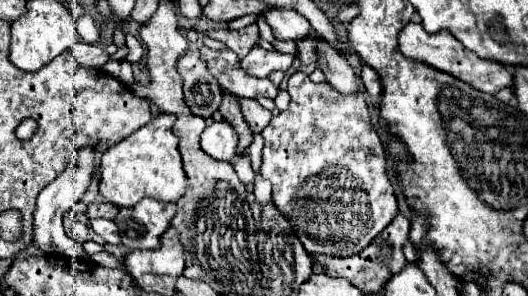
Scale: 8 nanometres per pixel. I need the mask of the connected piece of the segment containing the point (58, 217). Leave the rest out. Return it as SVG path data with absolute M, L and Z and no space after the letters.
M84 148L82 152L78 152L78 160L76 164L70 164L70 168L66 168L50 186L46 186L36 200L36 210L34 210L34 228L32 228L32 244L46 252L46 254L58 254L58 256L68 256L74 260L88 260L84 248L74 242L72 238L66 236L64 226L62 226L62 216L78 202L78 198L86 192L90 178L92 178L92 164L94 164L94 156L96 152L92 148Z

